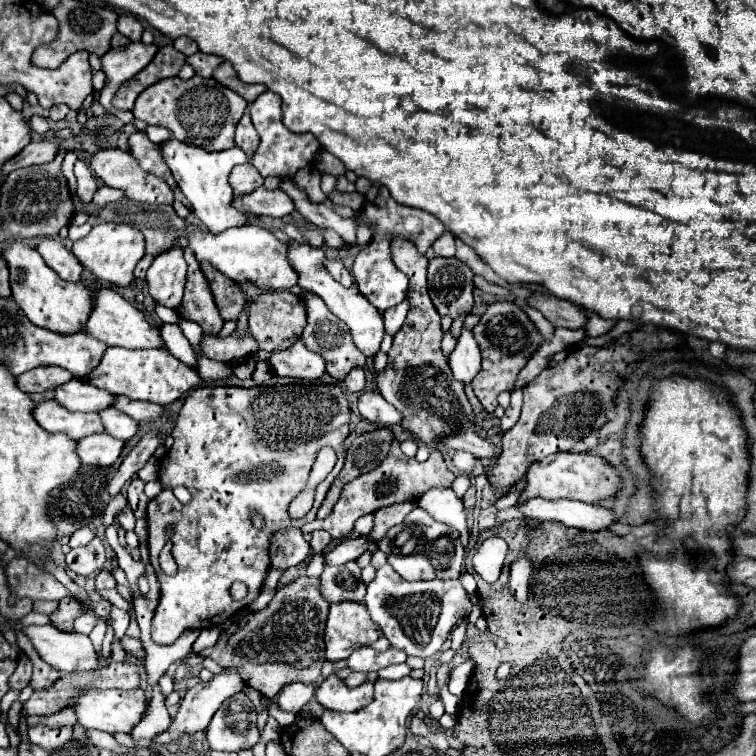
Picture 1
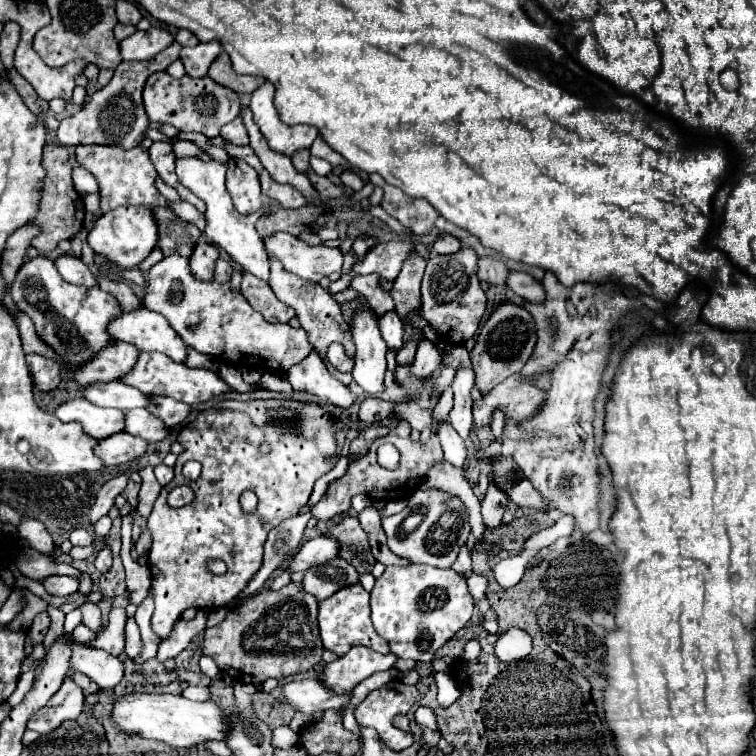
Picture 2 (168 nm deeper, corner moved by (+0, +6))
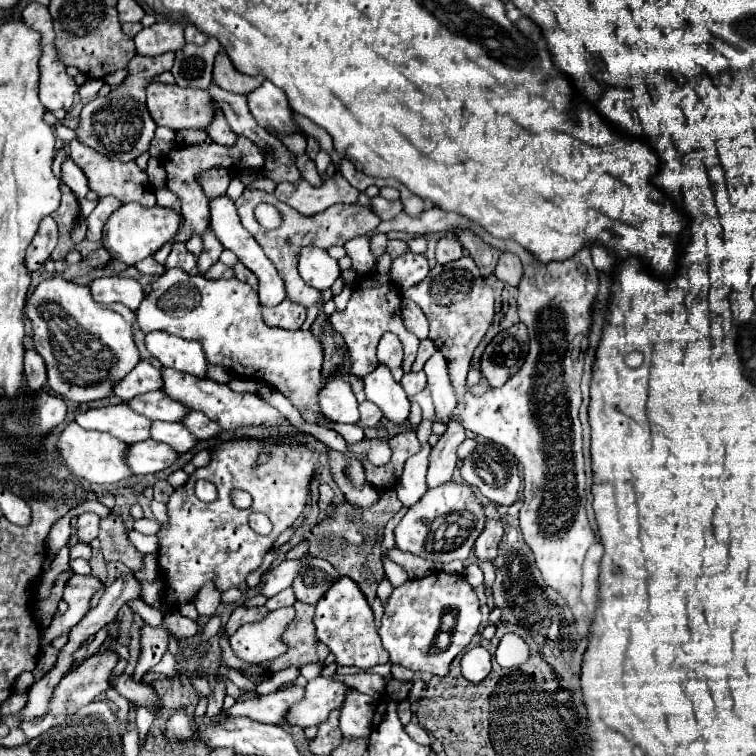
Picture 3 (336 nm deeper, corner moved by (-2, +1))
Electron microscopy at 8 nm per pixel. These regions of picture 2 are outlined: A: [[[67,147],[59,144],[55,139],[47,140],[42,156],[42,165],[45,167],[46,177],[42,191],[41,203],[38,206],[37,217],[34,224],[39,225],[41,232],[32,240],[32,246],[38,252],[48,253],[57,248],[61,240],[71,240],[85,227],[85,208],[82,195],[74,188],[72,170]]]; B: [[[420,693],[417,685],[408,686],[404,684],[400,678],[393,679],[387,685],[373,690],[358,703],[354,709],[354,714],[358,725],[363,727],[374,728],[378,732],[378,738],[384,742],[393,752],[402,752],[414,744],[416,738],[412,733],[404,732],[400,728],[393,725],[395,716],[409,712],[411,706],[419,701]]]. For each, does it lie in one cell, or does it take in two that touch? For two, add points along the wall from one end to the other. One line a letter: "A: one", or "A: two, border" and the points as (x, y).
A: one
B: one

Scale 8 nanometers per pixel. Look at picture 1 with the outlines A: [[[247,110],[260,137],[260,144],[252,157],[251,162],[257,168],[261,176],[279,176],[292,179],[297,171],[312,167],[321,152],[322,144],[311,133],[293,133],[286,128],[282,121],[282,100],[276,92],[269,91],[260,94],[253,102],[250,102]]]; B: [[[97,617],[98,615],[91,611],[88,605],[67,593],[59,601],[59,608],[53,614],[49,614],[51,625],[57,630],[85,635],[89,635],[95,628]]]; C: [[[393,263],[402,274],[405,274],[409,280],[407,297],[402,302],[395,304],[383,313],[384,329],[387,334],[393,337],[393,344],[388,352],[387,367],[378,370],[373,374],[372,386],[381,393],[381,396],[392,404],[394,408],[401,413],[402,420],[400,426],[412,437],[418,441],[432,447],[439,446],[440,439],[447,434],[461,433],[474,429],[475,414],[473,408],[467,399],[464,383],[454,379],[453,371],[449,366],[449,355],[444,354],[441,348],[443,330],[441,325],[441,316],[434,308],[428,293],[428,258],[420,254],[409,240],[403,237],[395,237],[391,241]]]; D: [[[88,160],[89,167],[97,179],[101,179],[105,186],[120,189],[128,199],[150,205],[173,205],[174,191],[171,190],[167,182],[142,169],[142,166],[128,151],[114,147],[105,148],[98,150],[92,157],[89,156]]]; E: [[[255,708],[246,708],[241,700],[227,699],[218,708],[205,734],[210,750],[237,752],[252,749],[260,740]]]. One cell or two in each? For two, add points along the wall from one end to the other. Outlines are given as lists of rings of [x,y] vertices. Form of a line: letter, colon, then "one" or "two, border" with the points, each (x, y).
A: one
B: two, border (91, 611), (80, 614), (74, 620), (73, 627), (77, 631)
C: two, border (407, 296), (409, 302), (408, 311), (404, 321), (392, 336)
D: one
E: one

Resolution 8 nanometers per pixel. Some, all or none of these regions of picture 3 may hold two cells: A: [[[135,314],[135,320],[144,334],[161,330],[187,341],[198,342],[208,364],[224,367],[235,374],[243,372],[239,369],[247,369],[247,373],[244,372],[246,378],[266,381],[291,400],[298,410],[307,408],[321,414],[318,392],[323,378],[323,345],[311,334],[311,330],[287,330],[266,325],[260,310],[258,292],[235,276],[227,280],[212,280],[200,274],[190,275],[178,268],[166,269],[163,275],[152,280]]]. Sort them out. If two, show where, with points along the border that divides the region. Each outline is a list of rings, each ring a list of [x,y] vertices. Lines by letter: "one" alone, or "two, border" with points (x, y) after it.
A: one

